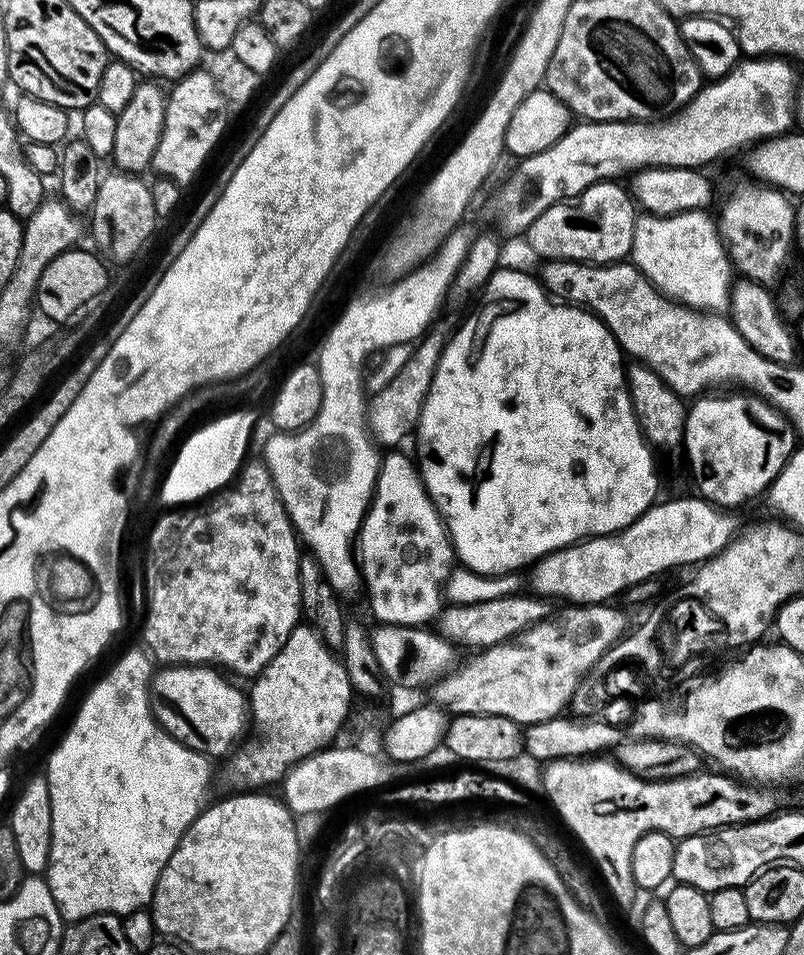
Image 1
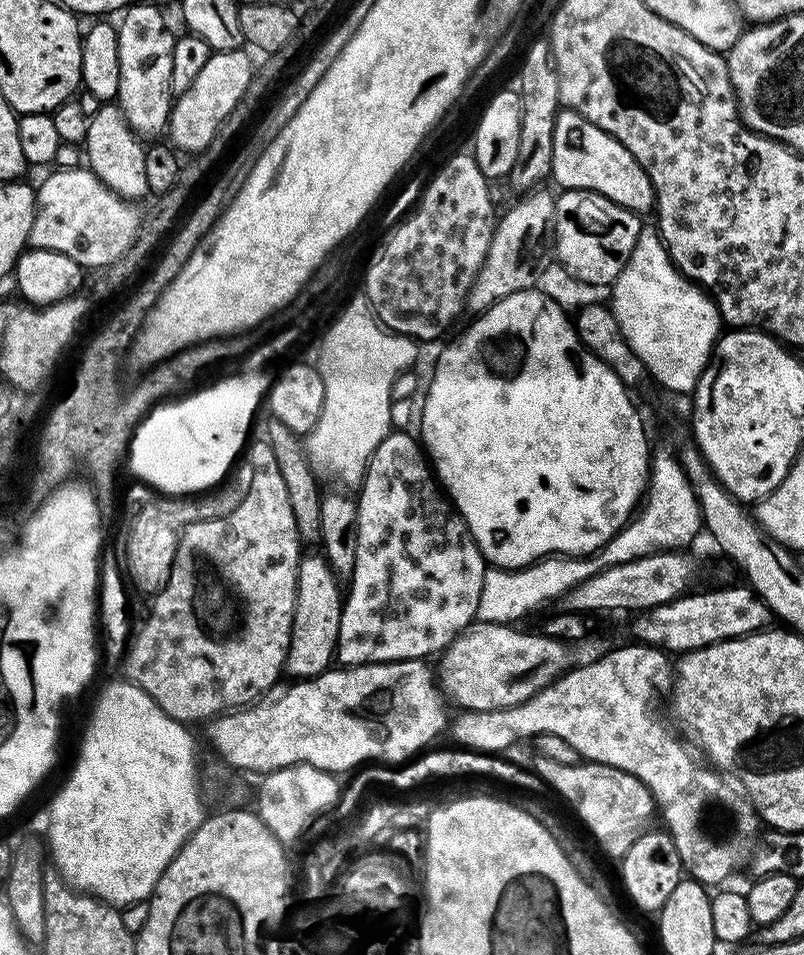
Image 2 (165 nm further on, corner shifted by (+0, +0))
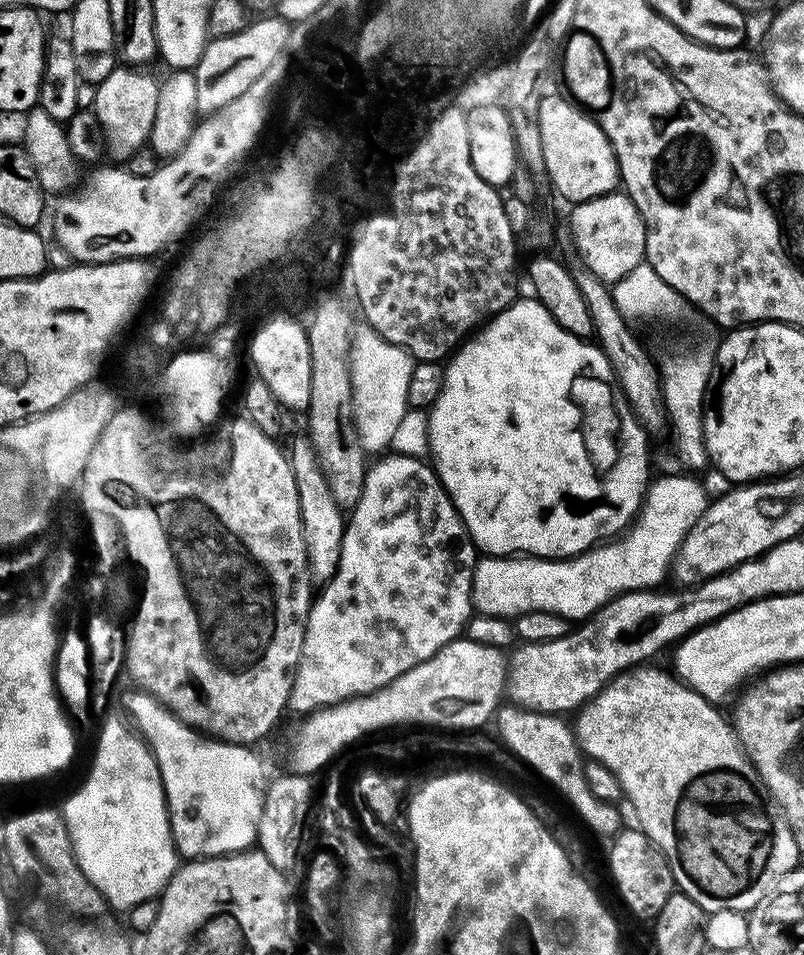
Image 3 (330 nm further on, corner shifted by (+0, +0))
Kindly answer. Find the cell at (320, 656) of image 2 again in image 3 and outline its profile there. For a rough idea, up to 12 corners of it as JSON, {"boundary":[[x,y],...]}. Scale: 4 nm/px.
{"boundary":[[307,435],[287,449],[308,574],[323,586],[340,561],[346,516]]}

